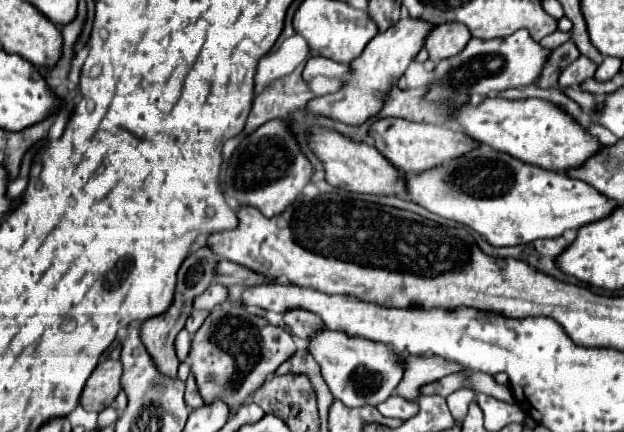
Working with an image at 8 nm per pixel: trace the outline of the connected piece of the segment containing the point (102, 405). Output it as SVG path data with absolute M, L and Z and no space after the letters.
M112 359L100 361L86 381L80 405L86 411L96 411L96 413L110 407L116 395L120 393L120 375L122 375L122 365L118 361Z

